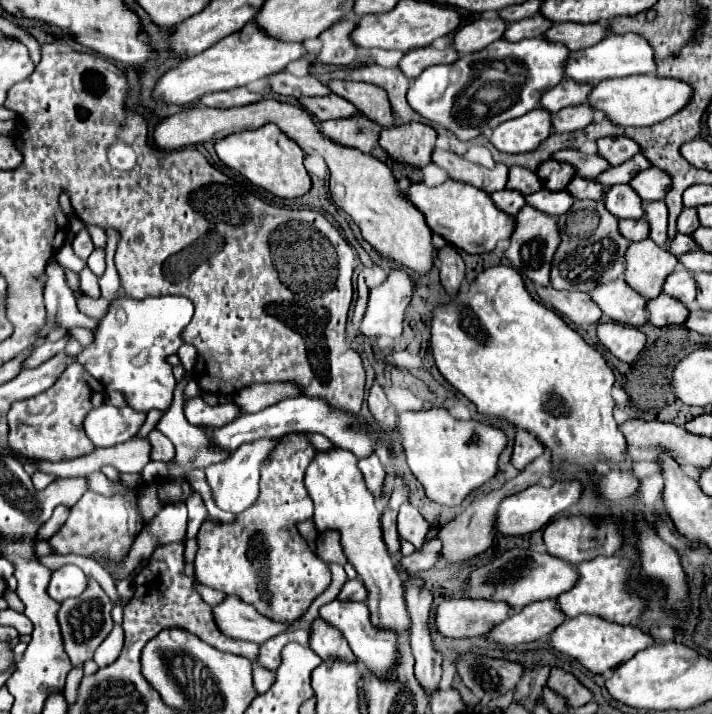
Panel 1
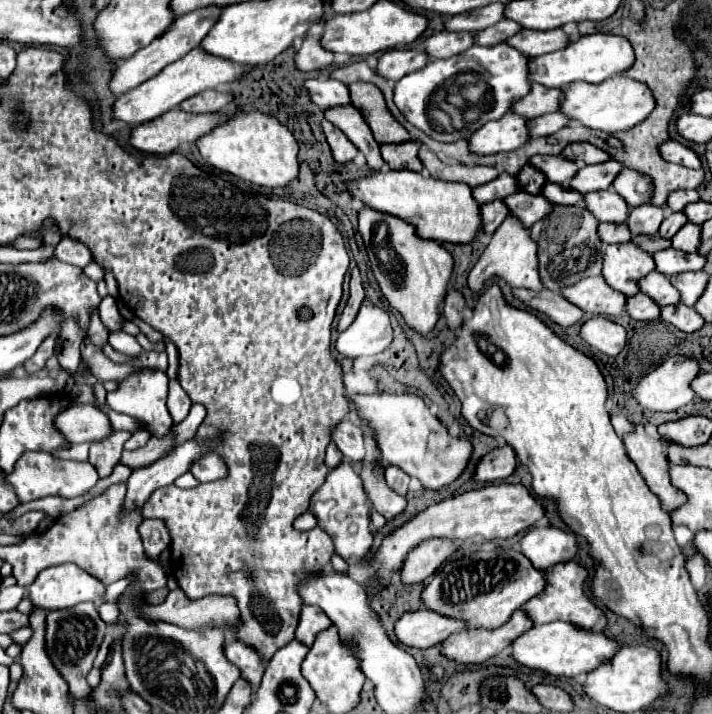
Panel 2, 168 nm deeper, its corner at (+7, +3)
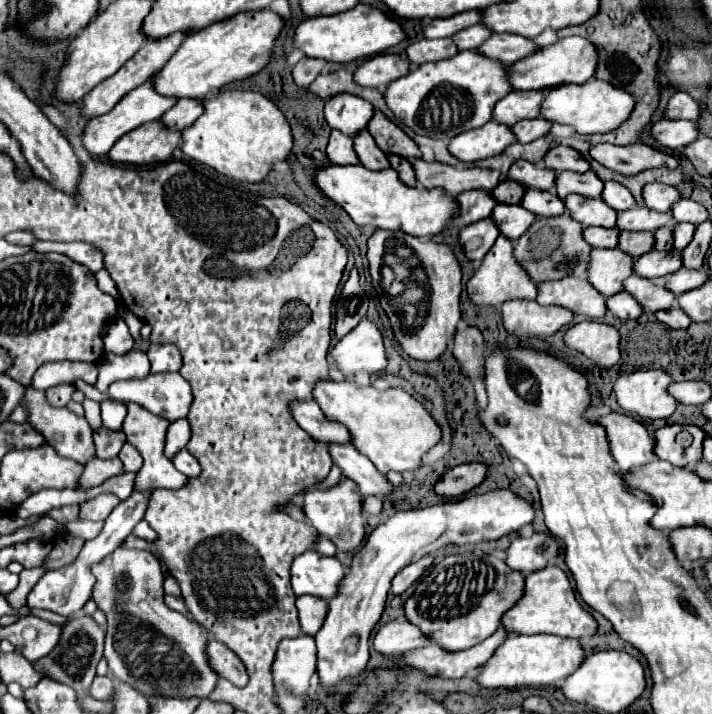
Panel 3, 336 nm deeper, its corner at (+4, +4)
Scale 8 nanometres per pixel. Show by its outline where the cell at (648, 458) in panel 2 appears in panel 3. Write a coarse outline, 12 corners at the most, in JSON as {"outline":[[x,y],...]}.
{"outline":[[617,412],[605,426],[621,474],[657,460],[653,434]]}

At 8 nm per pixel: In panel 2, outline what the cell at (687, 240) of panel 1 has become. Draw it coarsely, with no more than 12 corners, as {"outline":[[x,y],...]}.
{"outline":[[636,235],[632,243],[654,255],[658,249],[670,247],[670,241],[654,237]]}

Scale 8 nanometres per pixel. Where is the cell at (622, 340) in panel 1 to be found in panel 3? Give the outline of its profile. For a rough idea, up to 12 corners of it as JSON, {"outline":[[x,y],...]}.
{"outline":[[583,320],[565,334],[567,346],[601,368],[619,362],[615,326]]}

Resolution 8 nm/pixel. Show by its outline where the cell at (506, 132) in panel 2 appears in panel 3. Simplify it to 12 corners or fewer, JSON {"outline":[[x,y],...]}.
{"outline":[[491,120],[449,142],[463,162],[501,154],[513,144],[507,124]]}

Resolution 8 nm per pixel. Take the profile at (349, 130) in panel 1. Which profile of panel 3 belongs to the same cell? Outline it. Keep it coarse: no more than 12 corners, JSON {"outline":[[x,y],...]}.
{"outline":[[331,130],[331,164],[359,164],[353,138]]}

